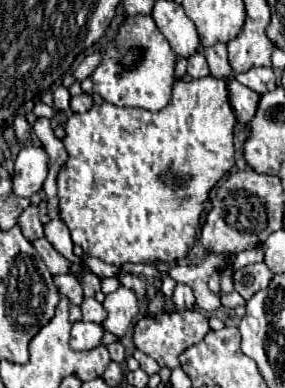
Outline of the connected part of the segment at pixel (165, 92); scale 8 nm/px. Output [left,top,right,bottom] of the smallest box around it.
[93,16,175,110]

